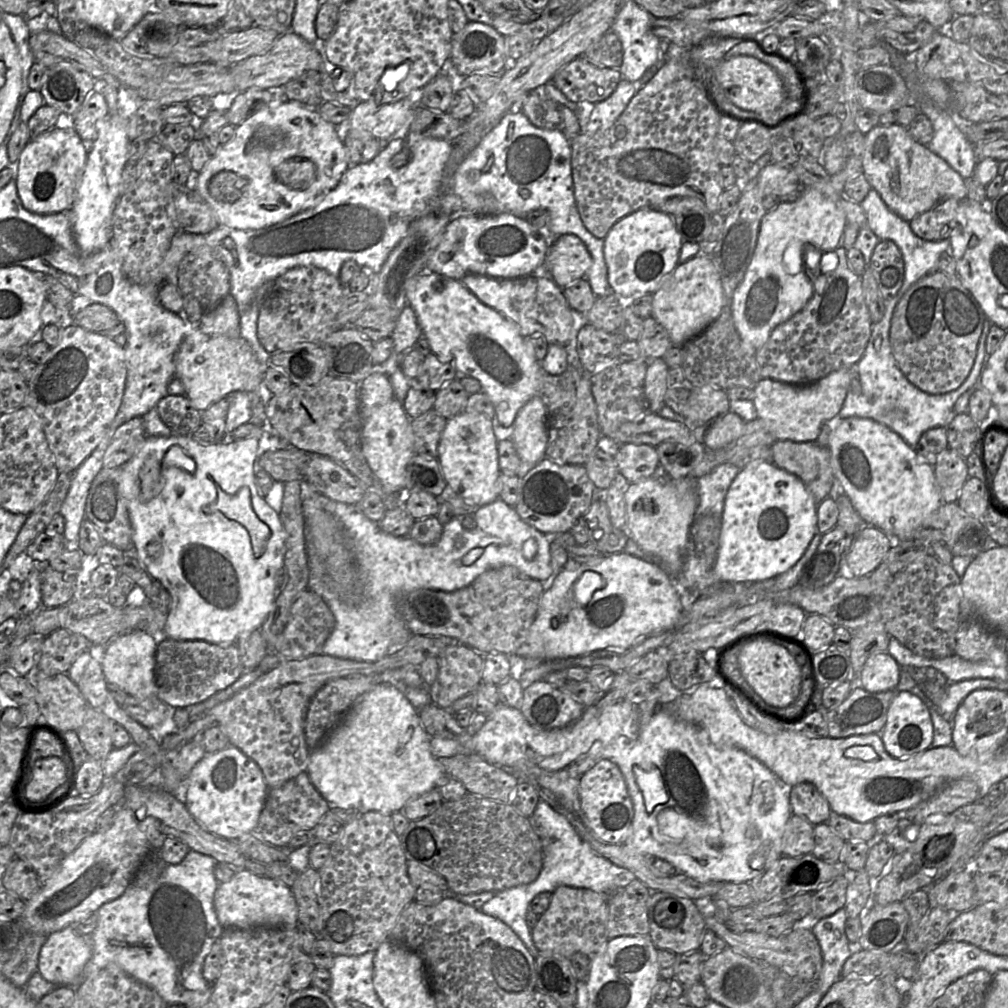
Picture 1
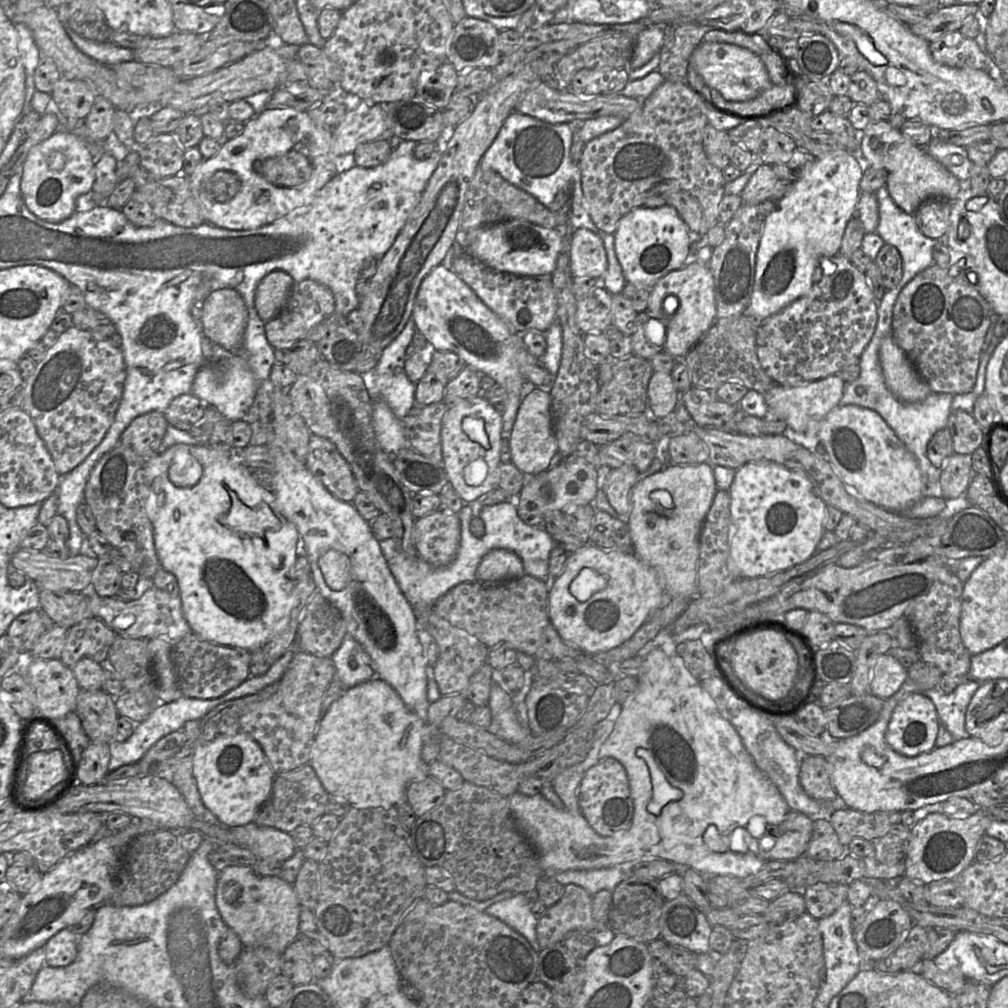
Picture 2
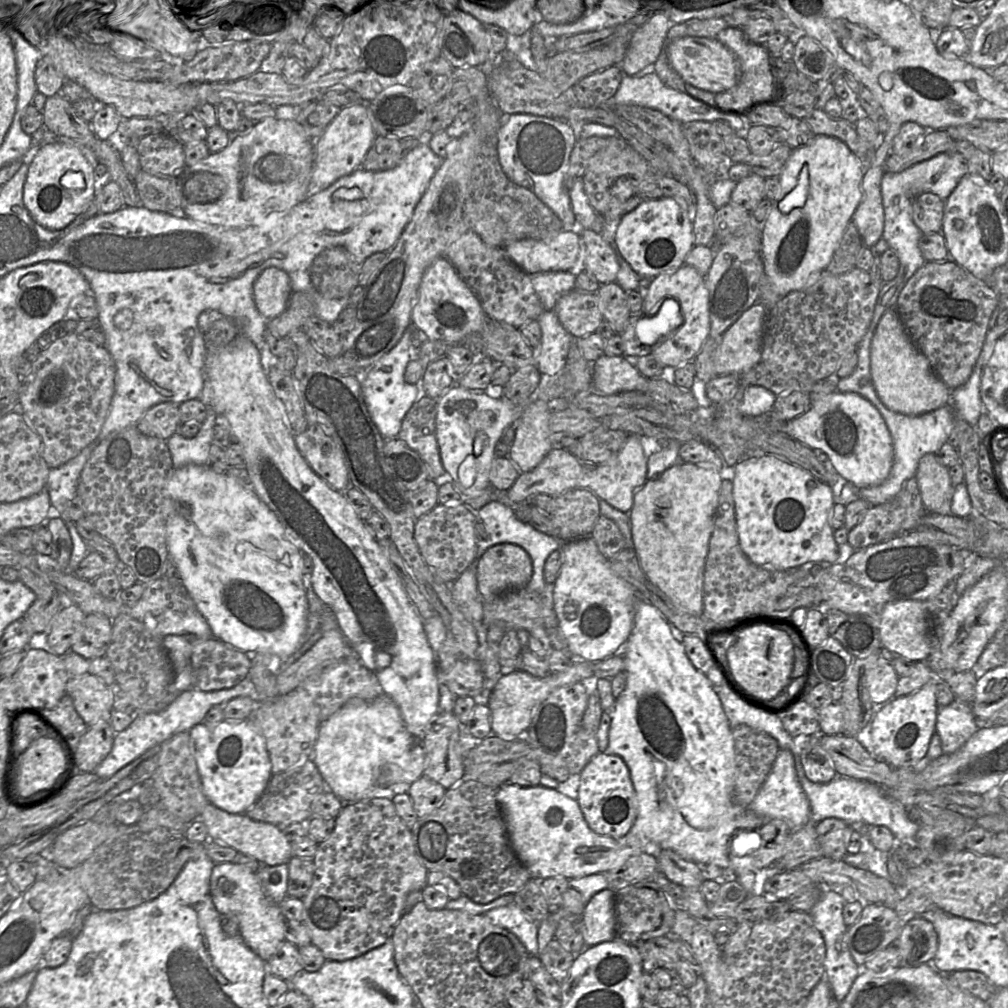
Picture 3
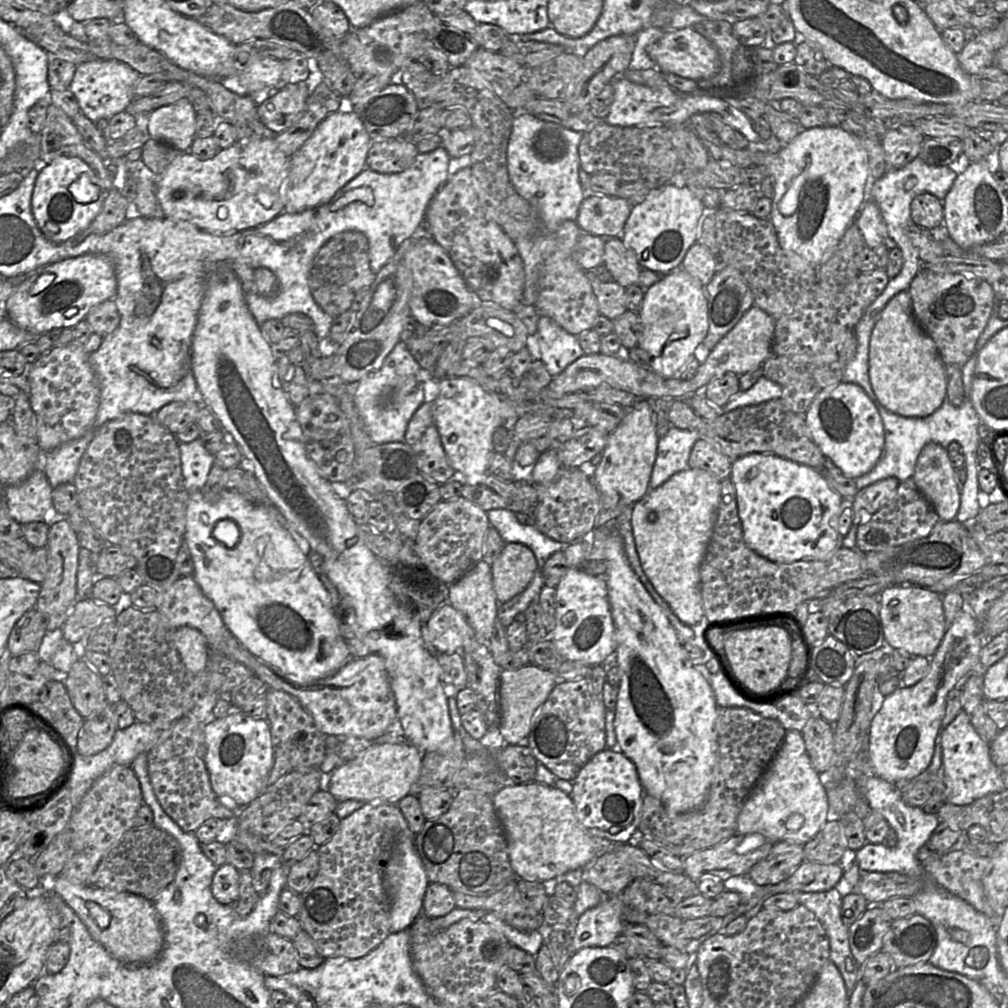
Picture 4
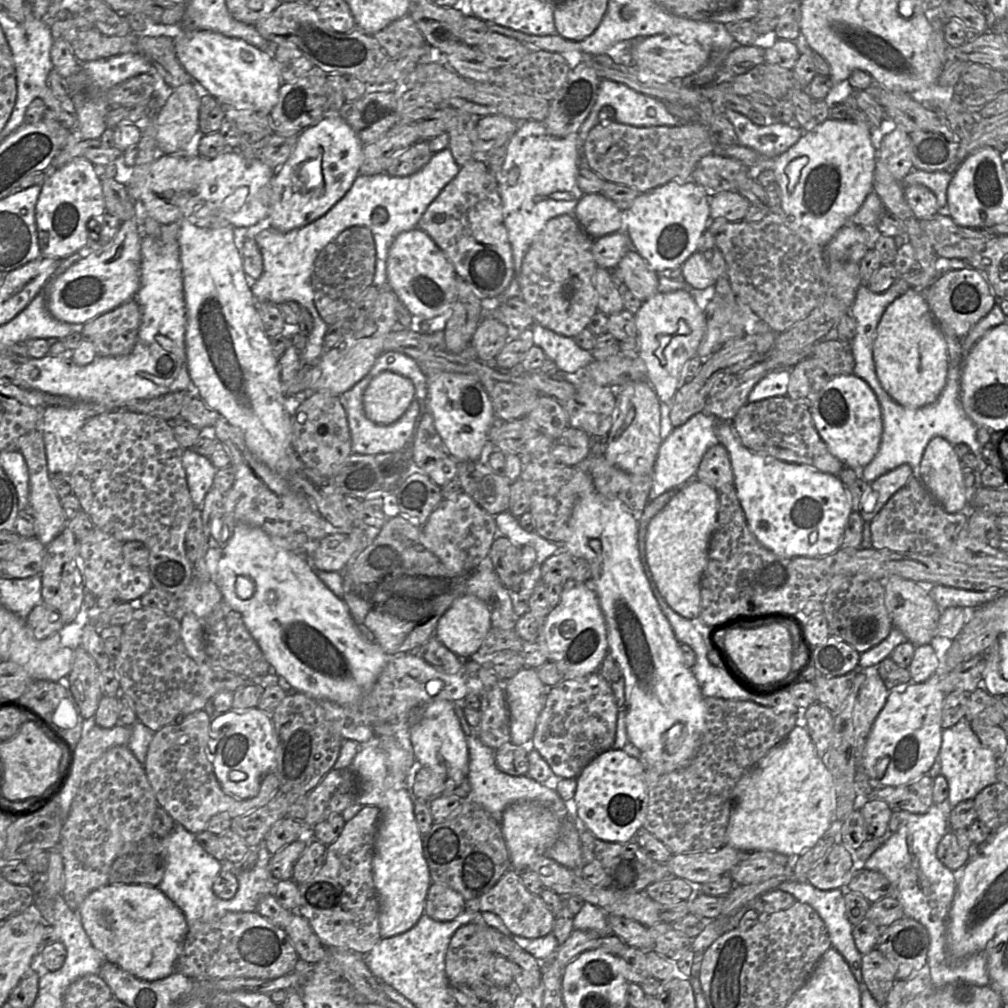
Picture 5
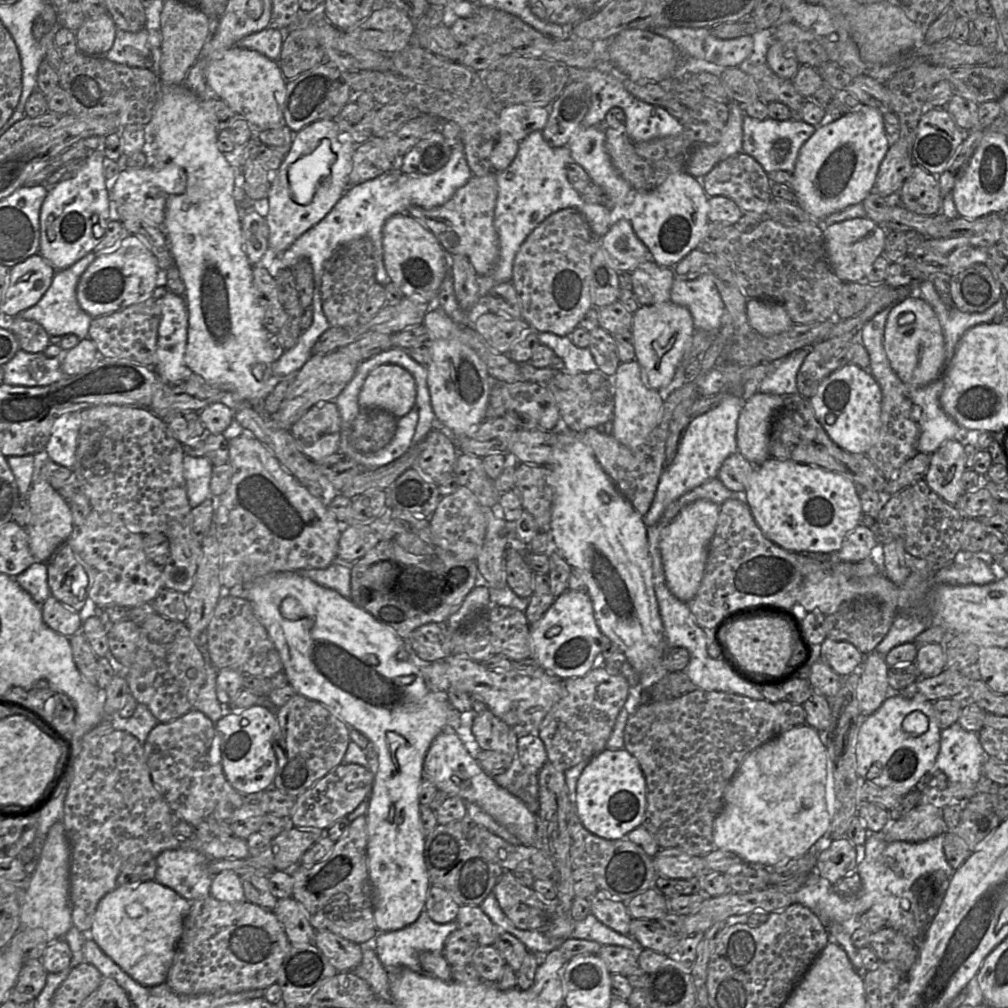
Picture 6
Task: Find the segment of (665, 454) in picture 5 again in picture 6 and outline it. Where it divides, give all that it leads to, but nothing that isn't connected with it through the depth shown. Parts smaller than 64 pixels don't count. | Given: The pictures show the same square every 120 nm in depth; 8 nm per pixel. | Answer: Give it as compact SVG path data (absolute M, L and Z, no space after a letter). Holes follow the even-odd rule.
M728 394L717 407L691 419L681 437L676 456L664 468L652 505L643 517L647 527L655 525L671 503L706 481L717 478L725 459L739 452L737 425L745 402L737 395Z

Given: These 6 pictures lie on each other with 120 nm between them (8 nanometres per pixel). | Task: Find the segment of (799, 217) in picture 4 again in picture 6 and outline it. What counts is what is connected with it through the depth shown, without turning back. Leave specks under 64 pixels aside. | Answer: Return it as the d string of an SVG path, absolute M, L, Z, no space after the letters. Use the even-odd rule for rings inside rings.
M860 103L839 119L816 128L799 151L792 173L796 203L814 220L862 203L873 192L879 166L889 148L881 111Z

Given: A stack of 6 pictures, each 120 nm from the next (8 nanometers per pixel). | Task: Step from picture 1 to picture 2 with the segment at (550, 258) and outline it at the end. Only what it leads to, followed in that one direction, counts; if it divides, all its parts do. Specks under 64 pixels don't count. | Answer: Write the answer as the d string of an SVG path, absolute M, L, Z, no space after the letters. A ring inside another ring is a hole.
M587 228L573 230L569 257L574 278L601 279L607 269L607 254L603 240Z

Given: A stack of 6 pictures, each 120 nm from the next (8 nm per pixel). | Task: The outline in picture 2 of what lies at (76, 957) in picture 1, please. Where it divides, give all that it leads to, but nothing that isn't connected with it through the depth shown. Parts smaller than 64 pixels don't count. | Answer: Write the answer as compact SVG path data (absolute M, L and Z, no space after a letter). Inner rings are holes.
M62 929L45 944L45 965L65 967L71 964L78 953L79 937L70 929Z

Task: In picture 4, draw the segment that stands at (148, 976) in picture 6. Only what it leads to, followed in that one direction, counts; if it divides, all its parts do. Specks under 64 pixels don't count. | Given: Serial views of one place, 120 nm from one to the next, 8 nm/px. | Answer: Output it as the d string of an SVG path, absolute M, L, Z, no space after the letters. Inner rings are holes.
M64 876L52 877L52 892L57 893L79 916L90 935L116 959L127 964L154 960L163 947L163 929L152 900L143 896L99 889L74 883Z

